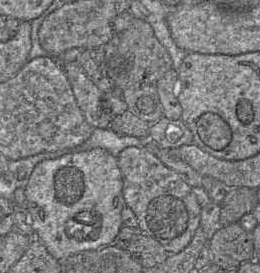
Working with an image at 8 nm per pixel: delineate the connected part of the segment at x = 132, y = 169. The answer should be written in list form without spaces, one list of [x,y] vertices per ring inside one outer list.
[[[126,147],[117,156],[123,197],[138,220],[138,230],[156,239],[168,254],[182,251],[200,226],[202,207],[180,175],[145,147]]]

